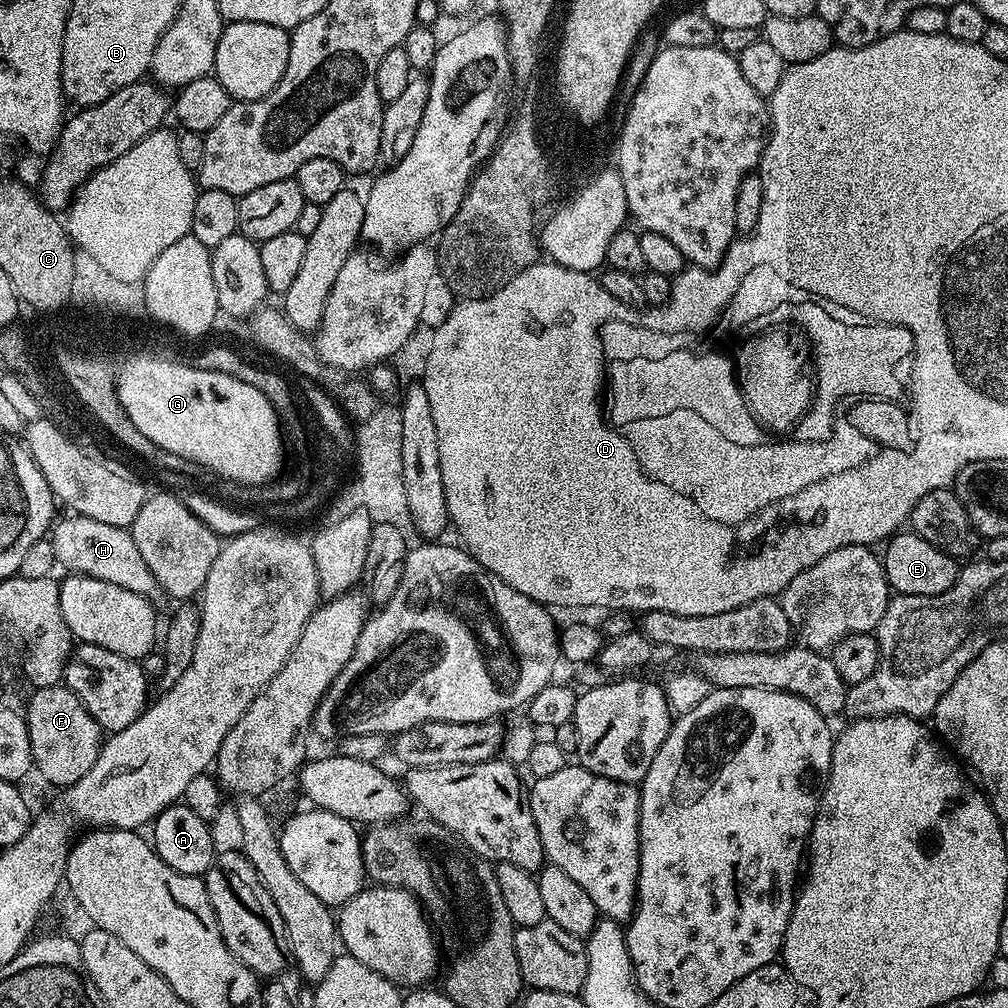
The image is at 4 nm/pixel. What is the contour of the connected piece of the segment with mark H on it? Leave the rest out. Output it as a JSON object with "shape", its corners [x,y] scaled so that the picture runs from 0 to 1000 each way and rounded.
{"shape":[[[71,510],[68,513],[60,518],[58,516],[50,528],[56,557],[62,563],[65,563],[64,566],[74,570],[100,573],[101,576],[108,576],[125,585],[141,589],[152,597],[158,596],[157,593],[160,594],[161,588],[156,574],[142,557],[130,527],[108,522],[103,518],[97,518],[96,515],[84,512]]]}

